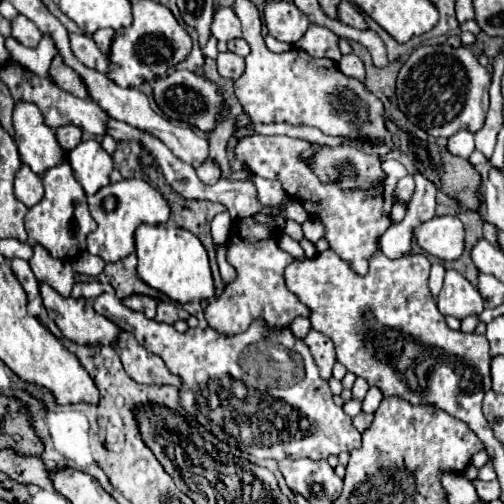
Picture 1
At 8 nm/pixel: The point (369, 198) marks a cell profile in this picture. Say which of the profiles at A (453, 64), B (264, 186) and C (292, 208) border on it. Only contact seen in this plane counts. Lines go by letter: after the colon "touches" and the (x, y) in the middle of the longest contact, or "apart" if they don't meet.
A: apart
B: touches (271, 179)
C: touches (301, 205)

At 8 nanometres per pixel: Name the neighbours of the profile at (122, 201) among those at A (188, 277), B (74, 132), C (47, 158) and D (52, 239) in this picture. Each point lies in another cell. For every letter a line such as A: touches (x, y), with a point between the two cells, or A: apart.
A: touches (142, 224)
B: apart
C: apart
D: touches (93, 218)

